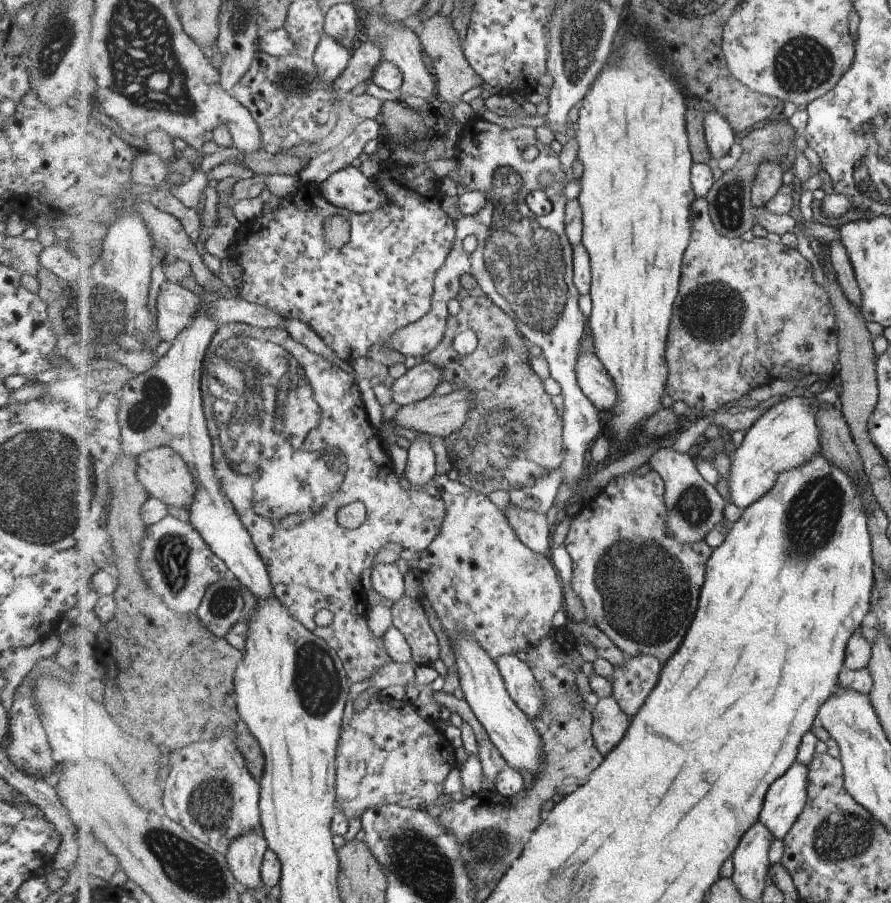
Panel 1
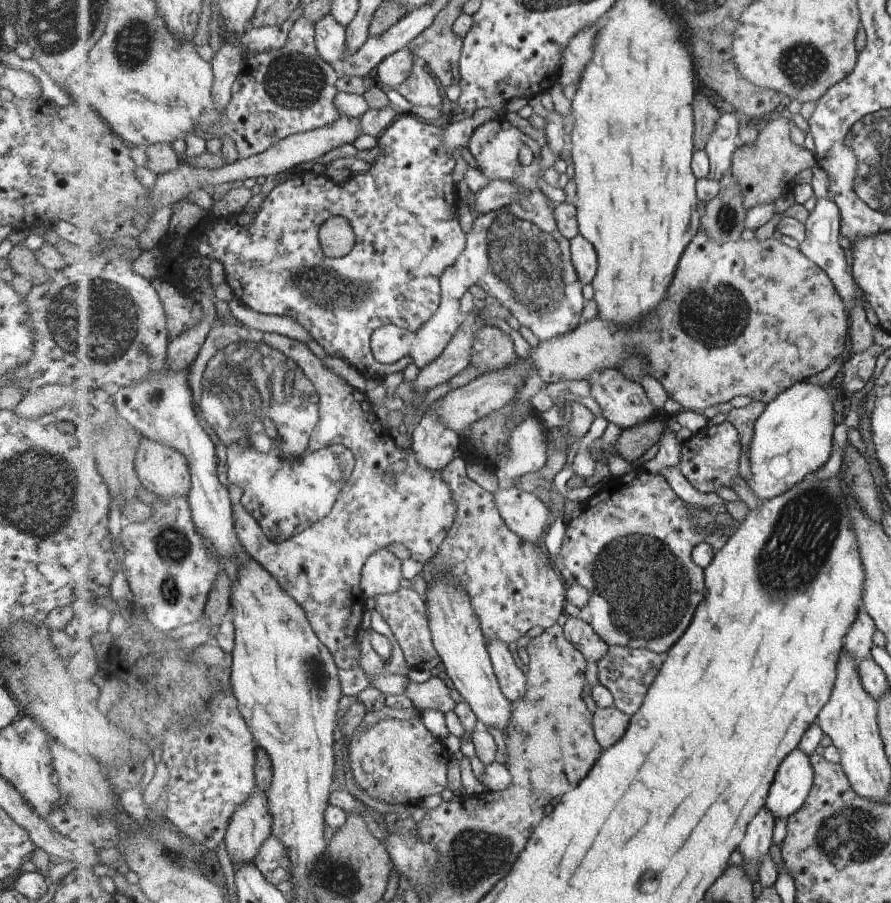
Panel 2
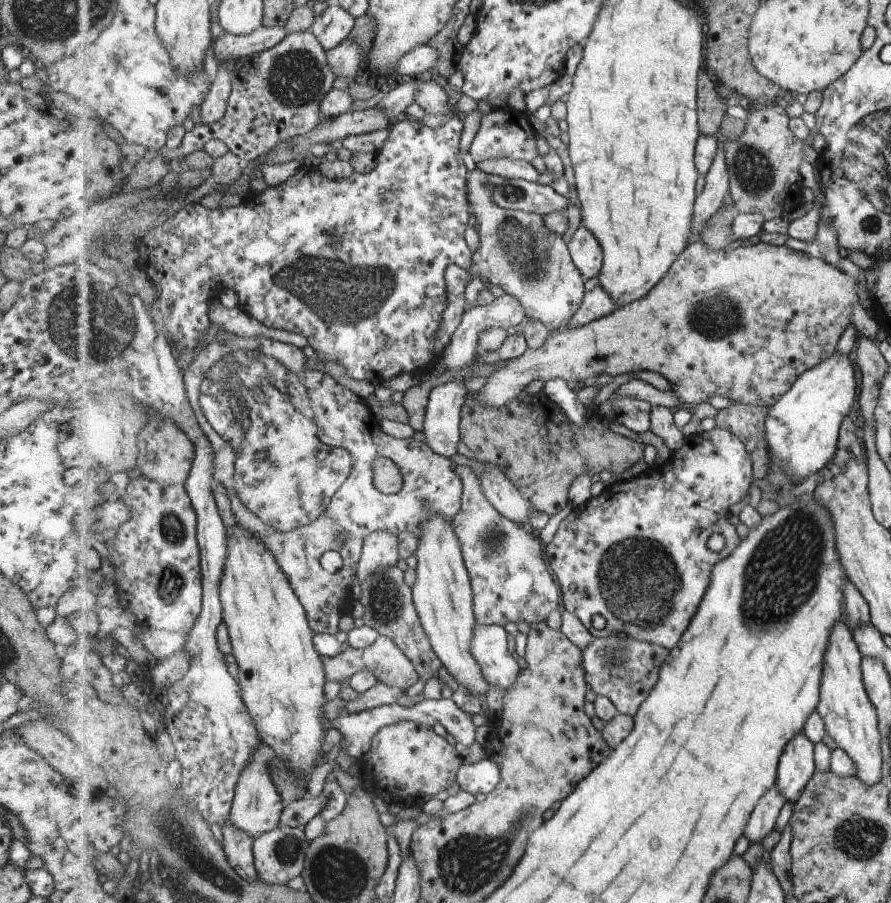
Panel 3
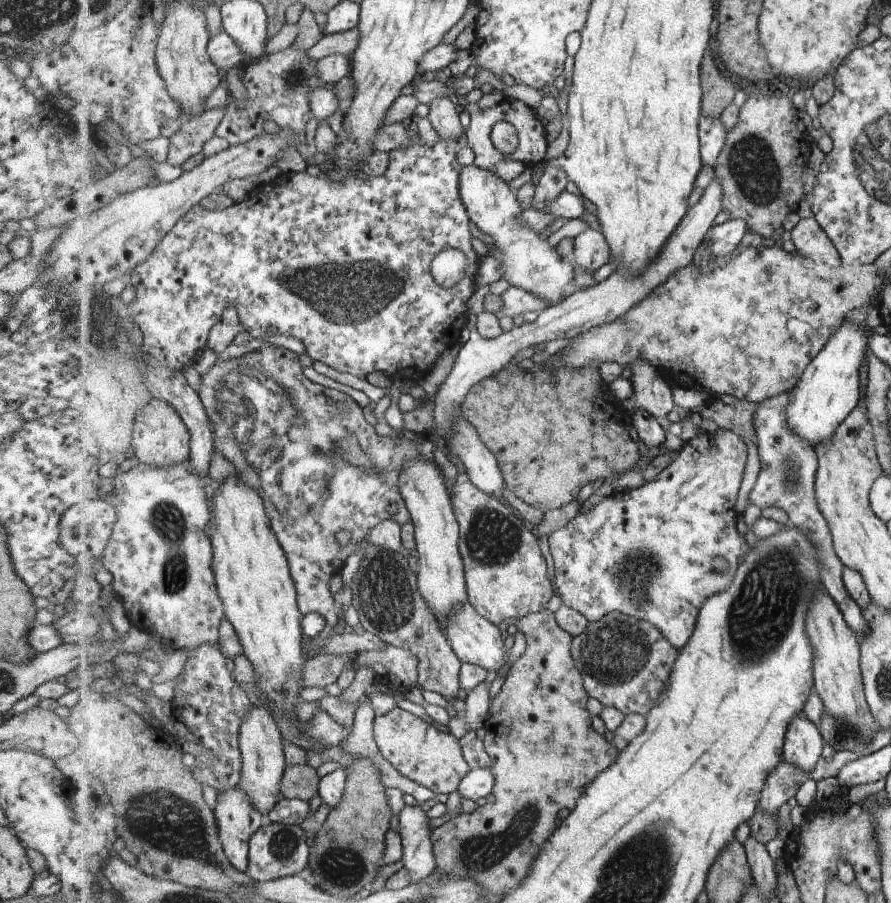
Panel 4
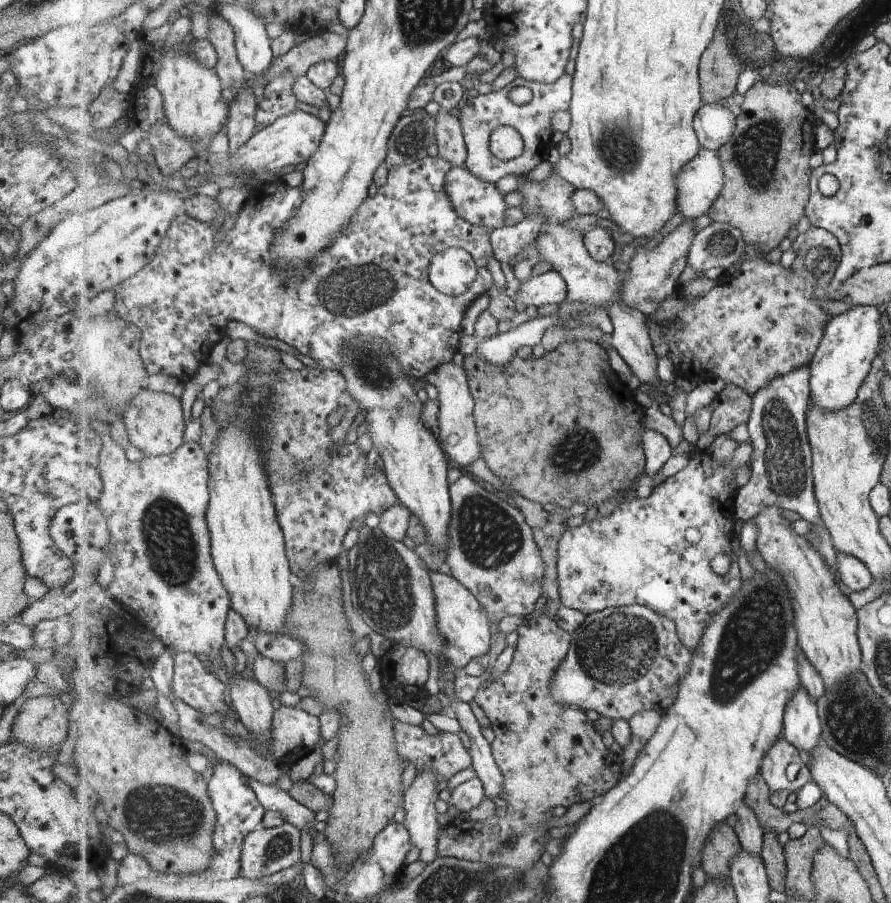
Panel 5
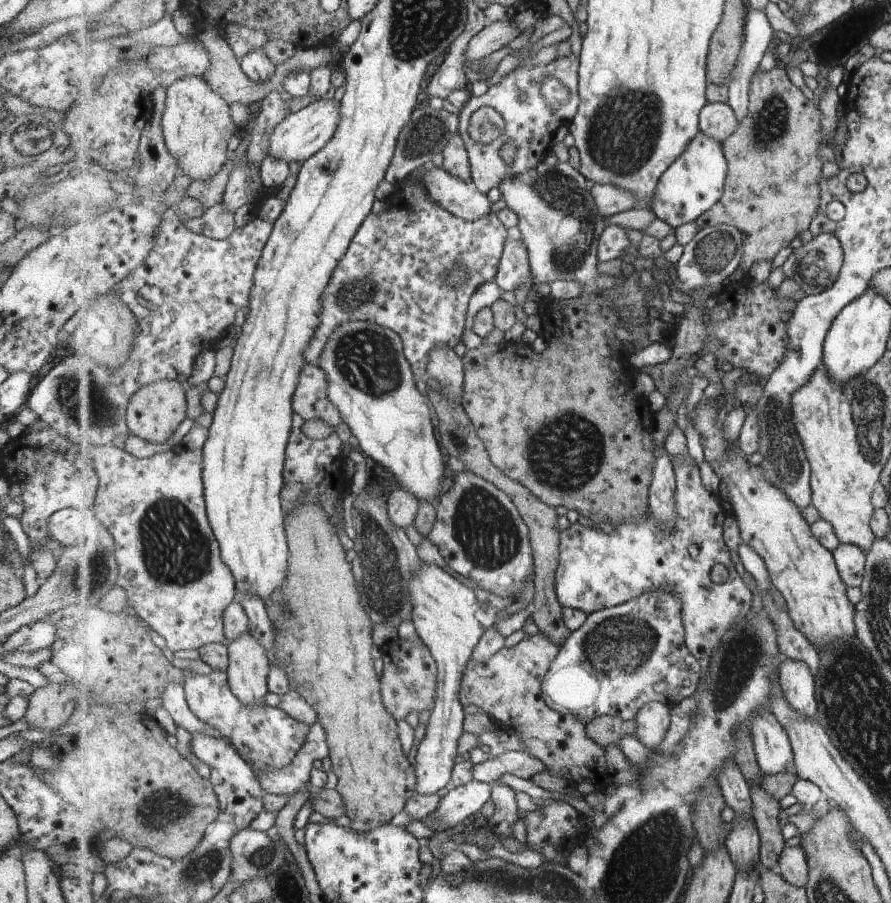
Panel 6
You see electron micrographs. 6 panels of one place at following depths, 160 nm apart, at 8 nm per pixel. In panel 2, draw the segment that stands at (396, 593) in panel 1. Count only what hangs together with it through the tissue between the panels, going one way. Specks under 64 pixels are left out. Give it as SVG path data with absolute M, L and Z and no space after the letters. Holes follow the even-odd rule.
M381 548L367 560L362 580L362 590L366 597L379 598L381 595L399 592L403 580L401 560L387 548Z

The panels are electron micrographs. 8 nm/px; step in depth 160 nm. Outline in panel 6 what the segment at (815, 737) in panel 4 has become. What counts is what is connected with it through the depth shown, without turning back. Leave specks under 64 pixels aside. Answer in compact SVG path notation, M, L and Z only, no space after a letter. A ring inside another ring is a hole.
M785 657L777 676L791 706L800 715L815 718L819 703L816 676L810 666L802 660Z

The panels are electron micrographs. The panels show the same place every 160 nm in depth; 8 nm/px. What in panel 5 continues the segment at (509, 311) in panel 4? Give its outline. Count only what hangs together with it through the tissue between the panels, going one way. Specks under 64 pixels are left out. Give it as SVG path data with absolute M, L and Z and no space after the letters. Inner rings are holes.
M551 270L537 277L529 278L525 283L521 282L514 300L538 309L542 306L563 303L567 297L568 284L560 272Z

